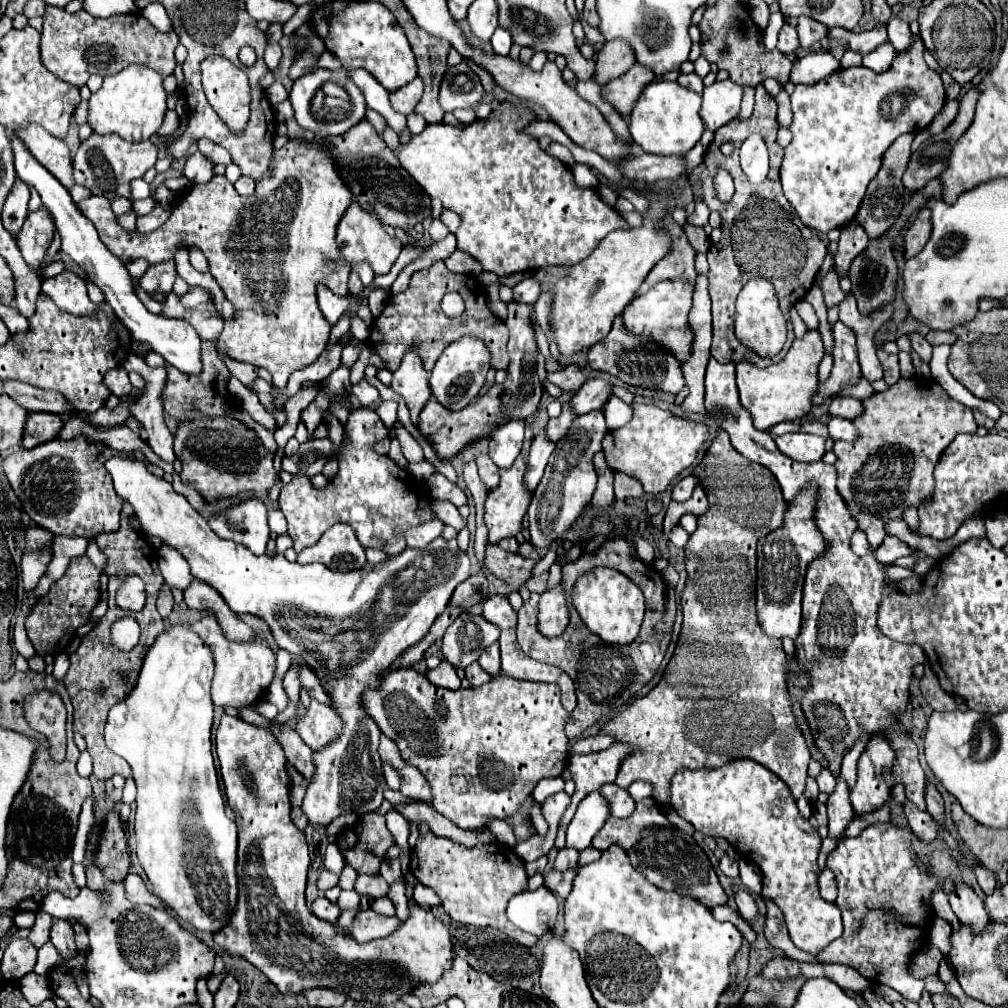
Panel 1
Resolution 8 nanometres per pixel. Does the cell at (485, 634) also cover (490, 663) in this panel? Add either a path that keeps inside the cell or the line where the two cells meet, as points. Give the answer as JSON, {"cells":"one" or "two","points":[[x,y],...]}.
{"cells":"two","points":[[478,662],[479,657],[493,643],[498,642]]}

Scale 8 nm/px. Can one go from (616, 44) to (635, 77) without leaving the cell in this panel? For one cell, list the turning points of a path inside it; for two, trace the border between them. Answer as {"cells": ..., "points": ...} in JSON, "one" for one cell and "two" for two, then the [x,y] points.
{"cells":"two","points":[[604,86],[607,83],[609,83],[609,81],[612,81],[613,79],[620,77],[623,73],[626,73],[633,65],[635,65],[636,62]]}

